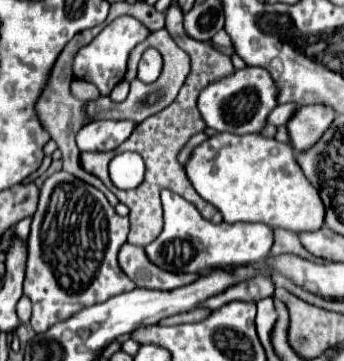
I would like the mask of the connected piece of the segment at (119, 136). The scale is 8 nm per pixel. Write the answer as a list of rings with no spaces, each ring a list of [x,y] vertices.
[[[91,121],[77,133],[79,151],[113,151],[133,131],[133,121]]]

